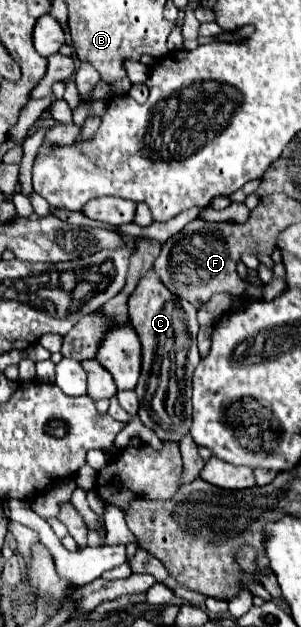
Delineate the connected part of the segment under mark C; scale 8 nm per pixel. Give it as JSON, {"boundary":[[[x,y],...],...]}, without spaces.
{"boundary":[[[150,269],[136,285],[128,299],[128,315],[142,343],[142,375],[136,387],[140,397],[140,421],[160,439],[180,441],[190,431],[192,423],[192,373],[200,363],[196,335],[196,307],[162,285],[154,269]]]}

